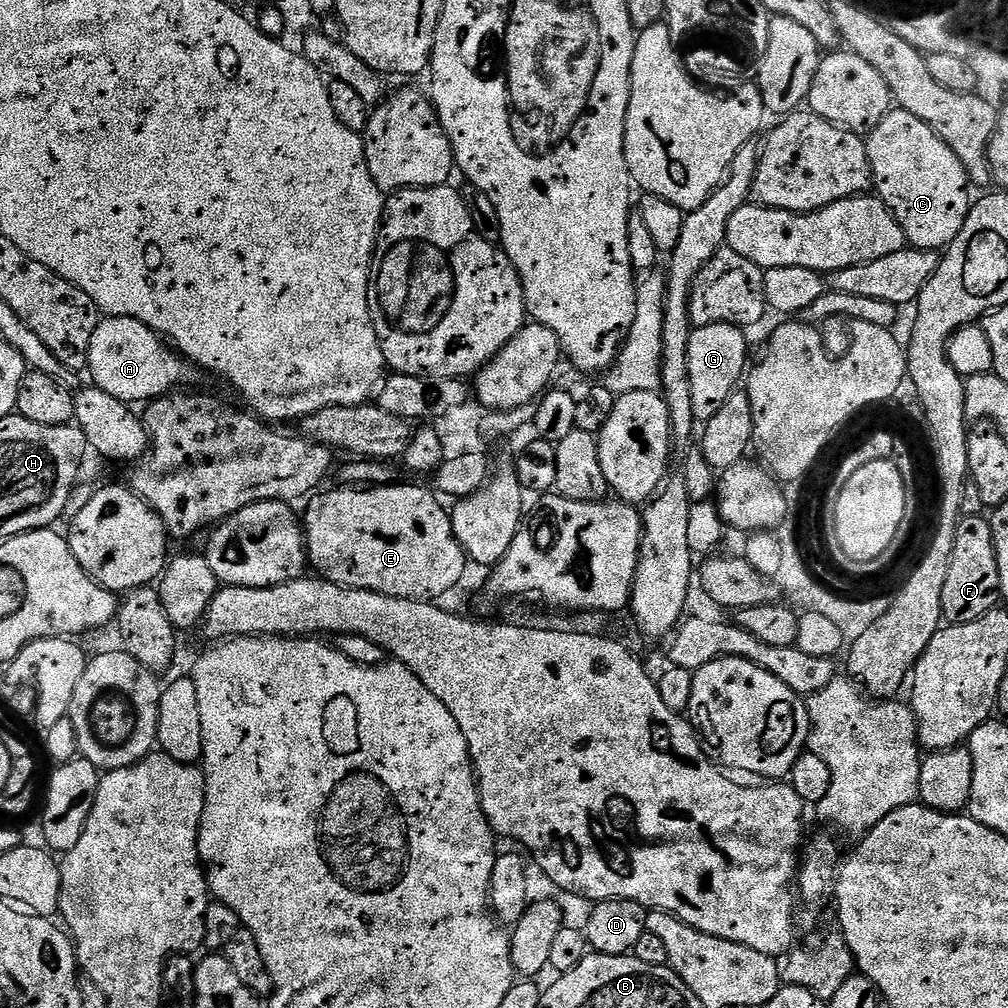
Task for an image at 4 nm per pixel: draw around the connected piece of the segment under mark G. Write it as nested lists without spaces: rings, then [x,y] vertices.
[[[711,324],[692,329],[686,359],[690,361],[690,394],[694,397],[697,421],[707,422],[714,418],[714,414],[726,406],[726,398],[741,387],[749,367],[748,340],[744,336],[747,336],[745,329],[733,324]]]

